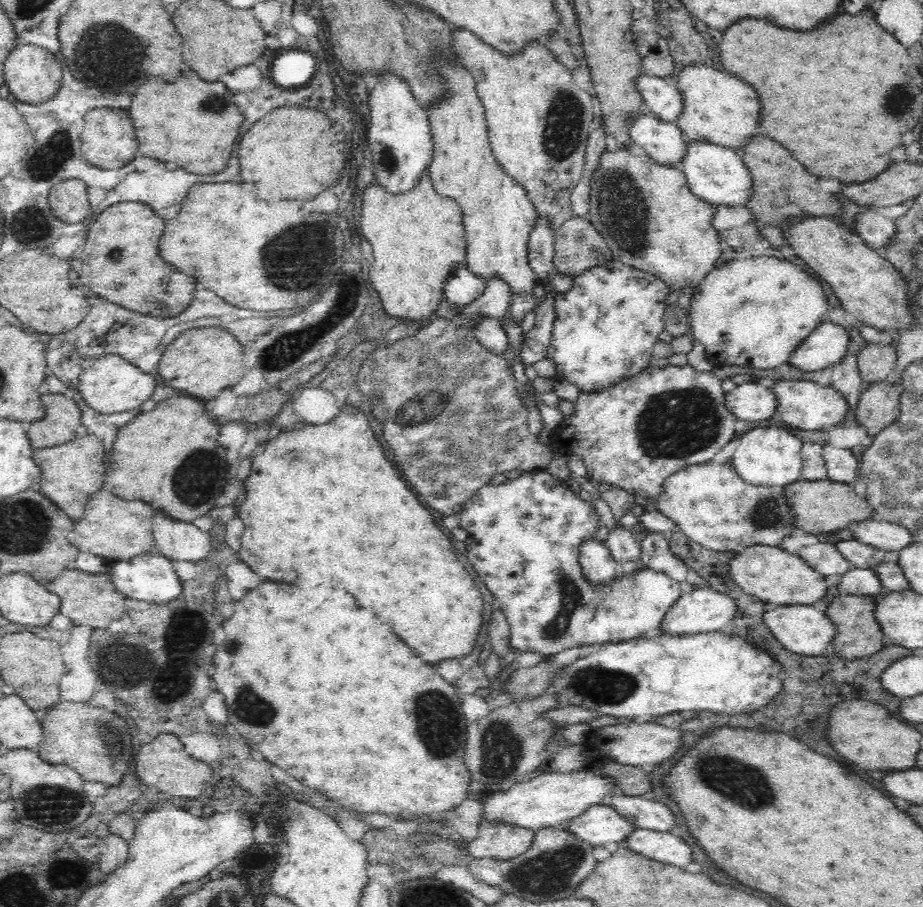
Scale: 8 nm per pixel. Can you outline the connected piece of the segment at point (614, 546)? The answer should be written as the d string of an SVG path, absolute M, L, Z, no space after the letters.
M618 522L607 534L605 543L616 561L618 575L630 576L643 568L640 542L633 530L624 529Z

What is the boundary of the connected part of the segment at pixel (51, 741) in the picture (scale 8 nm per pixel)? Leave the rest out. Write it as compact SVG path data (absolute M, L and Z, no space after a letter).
M60 701L49 708L42 720L43 741L39 757L50 764L67 764L86 781L116 786L132 758L132 736L118 716L84 702Z

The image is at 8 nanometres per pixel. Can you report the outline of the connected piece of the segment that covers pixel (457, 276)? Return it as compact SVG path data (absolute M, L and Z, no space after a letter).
M464 261L462 266L447 278L444 296L452 306L463 308L479 299L485 288L485 280L472 274Z

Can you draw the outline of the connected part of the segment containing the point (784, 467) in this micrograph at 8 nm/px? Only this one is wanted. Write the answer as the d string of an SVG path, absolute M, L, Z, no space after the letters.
M754 428L739 439L731 464L748 484L785 487L800 481L803 473L803 443L799 437L780 428Z

